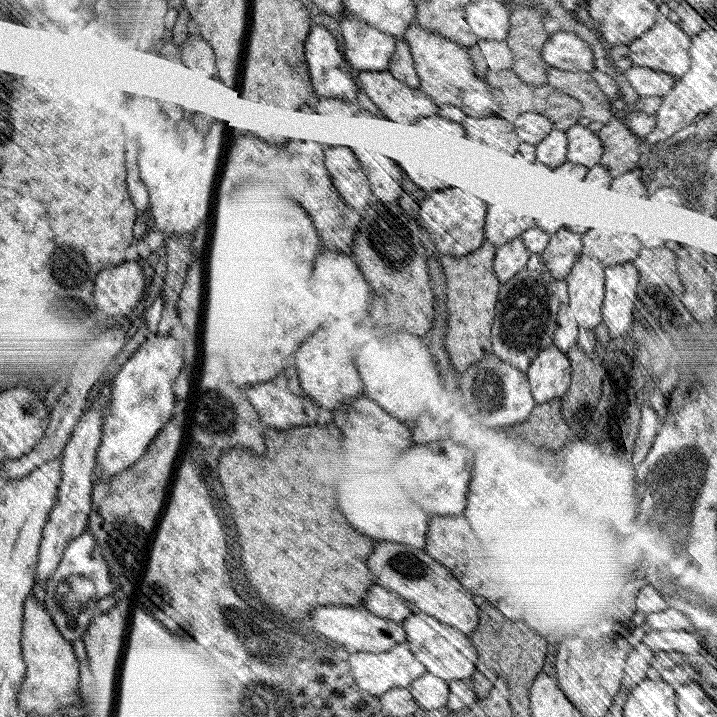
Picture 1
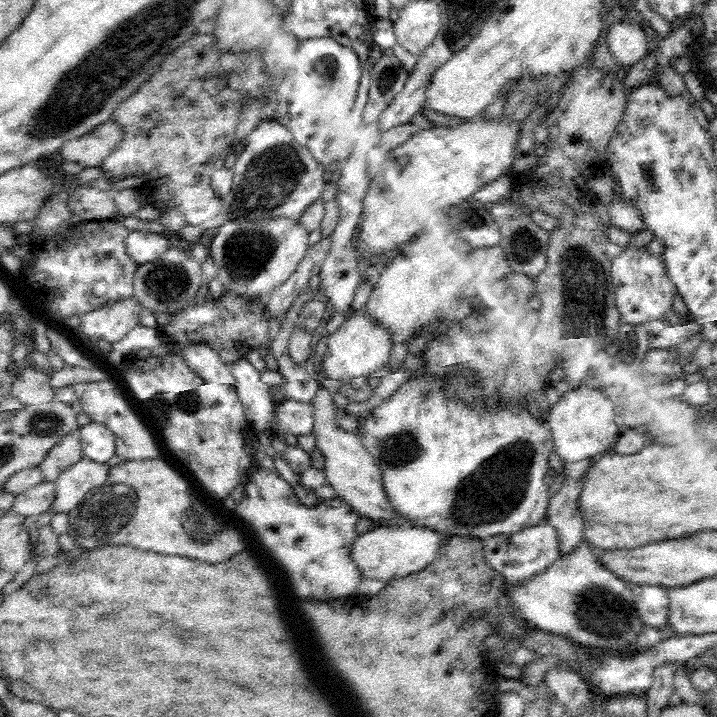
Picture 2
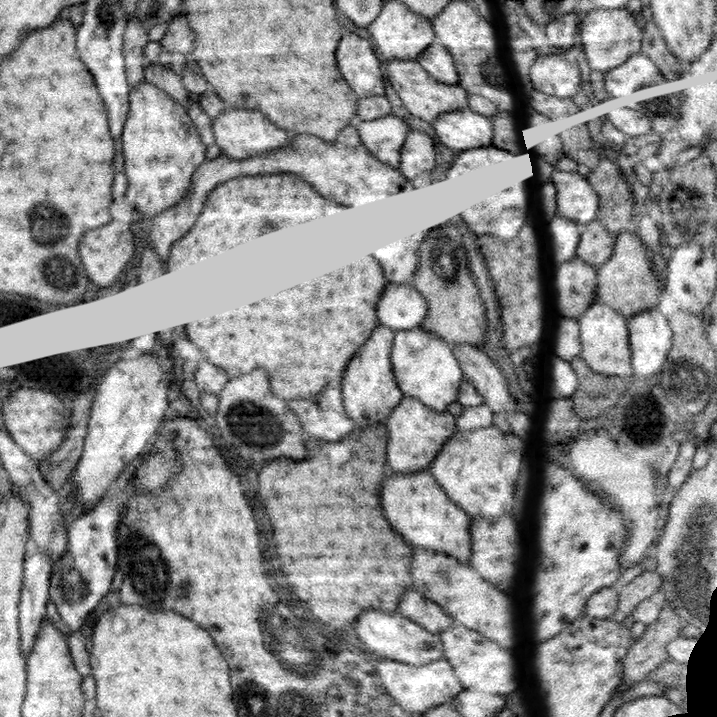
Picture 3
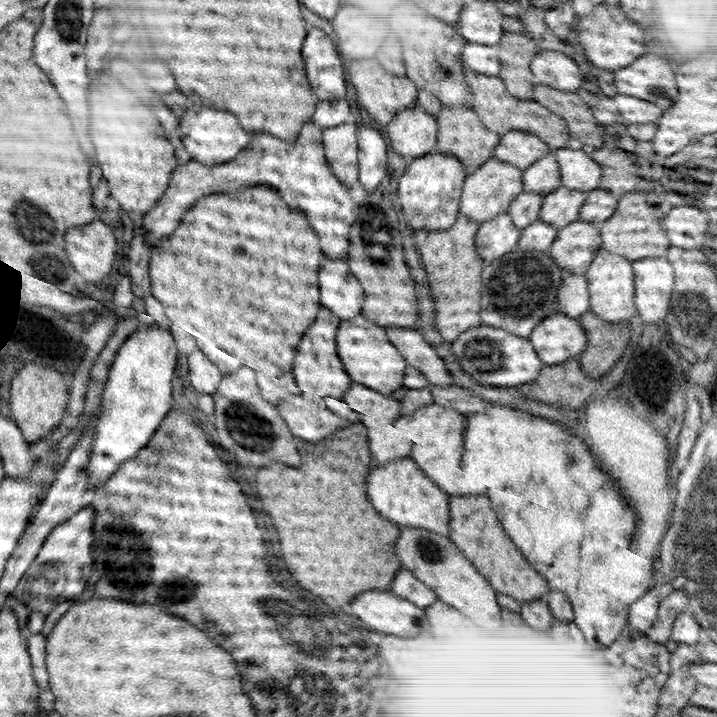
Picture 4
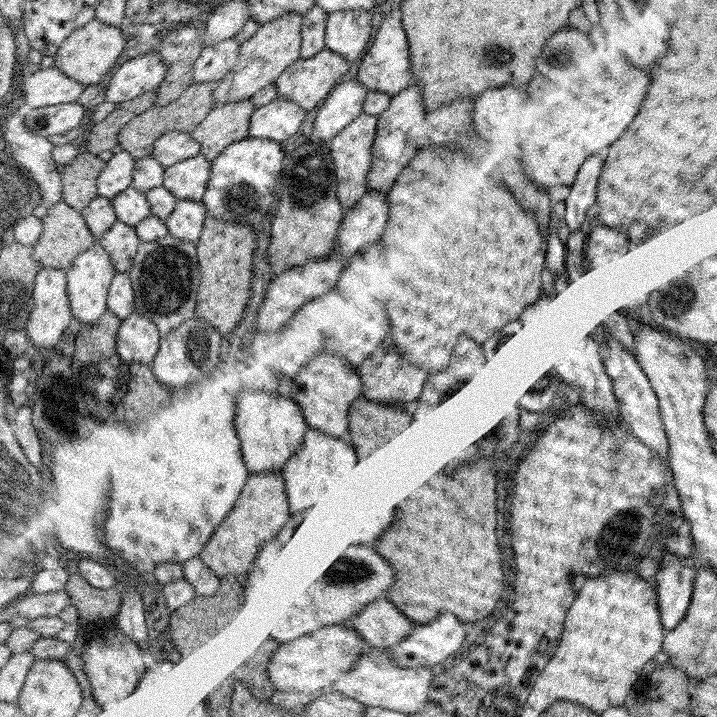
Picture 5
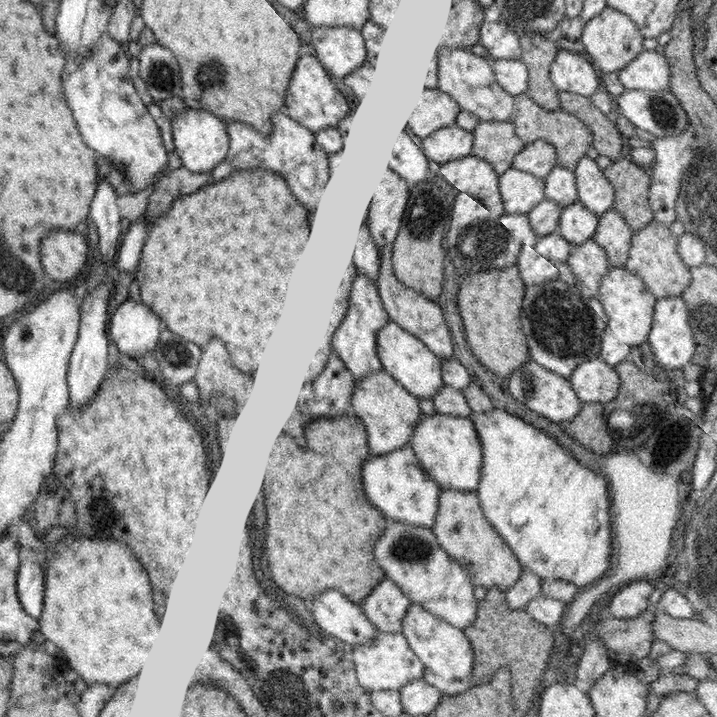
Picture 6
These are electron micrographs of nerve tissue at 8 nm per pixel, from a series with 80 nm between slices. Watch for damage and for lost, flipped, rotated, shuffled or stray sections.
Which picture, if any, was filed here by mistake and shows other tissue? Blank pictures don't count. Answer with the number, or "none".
2

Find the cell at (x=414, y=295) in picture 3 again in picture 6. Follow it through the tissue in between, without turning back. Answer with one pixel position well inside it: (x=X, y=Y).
(x=366, y=256)

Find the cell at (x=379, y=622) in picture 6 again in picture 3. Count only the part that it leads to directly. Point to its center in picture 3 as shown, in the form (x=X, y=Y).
(x=415, y=607)

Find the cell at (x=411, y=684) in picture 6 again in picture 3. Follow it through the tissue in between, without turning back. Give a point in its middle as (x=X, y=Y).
(x=478, y=707)

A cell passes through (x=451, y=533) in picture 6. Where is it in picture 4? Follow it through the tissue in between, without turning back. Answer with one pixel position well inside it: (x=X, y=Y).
(x=477, y=532)

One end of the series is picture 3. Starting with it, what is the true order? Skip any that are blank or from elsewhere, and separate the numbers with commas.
3, 4, 1, 5, 6

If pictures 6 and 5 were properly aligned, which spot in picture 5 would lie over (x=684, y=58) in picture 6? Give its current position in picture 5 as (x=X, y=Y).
(x=19, y=76)

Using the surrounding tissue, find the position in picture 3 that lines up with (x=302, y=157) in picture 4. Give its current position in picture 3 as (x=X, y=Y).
(x=336, y=147)

